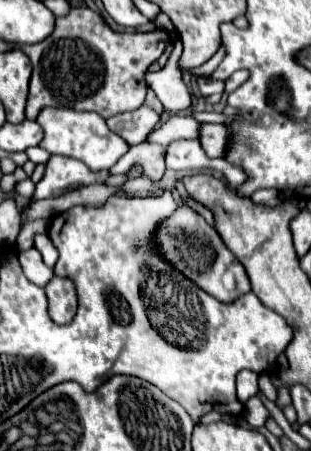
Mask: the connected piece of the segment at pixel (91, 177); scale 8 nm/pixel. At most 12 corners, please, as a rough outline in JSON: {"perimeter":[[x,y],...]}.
{"perimeter":[[53,155],[35,195],[59,195],[103,183],[77,159]]}

